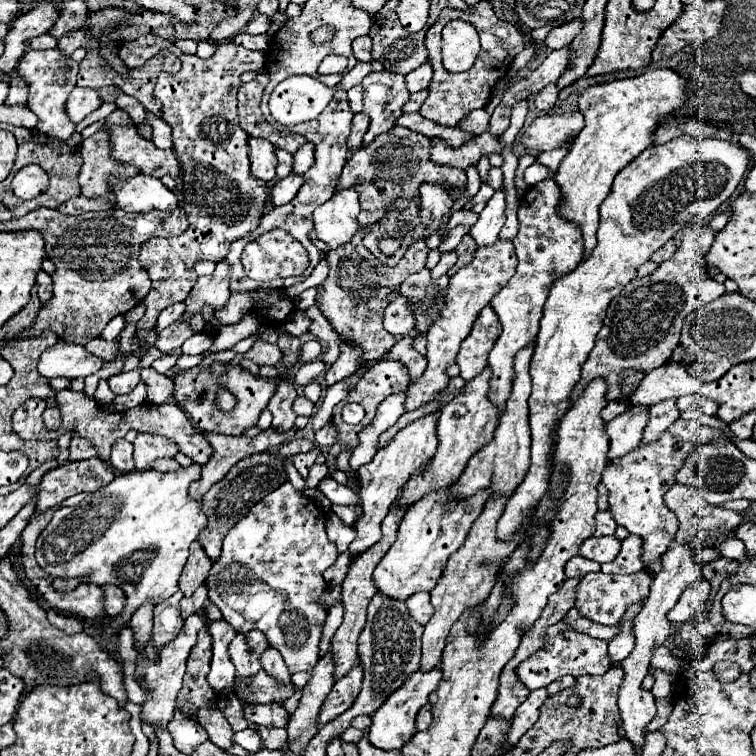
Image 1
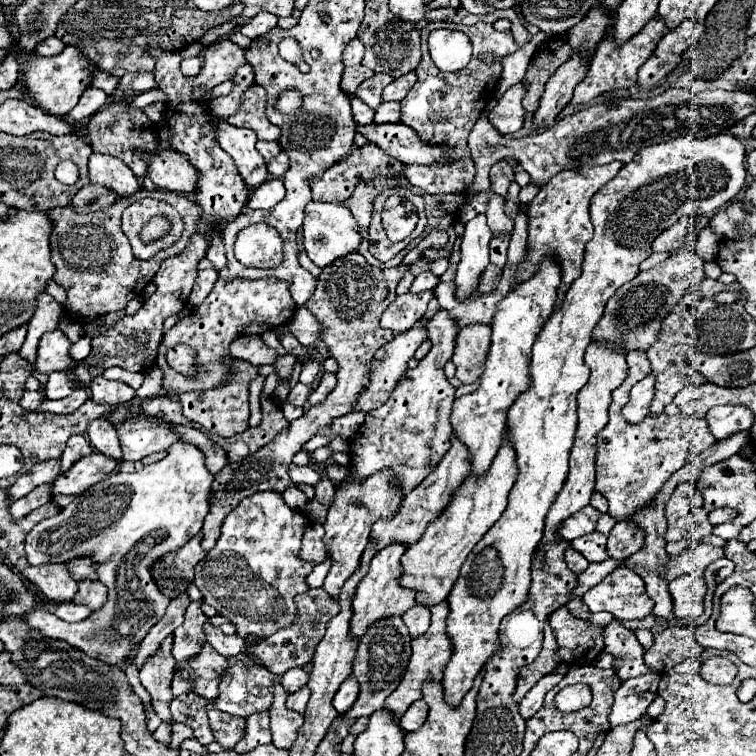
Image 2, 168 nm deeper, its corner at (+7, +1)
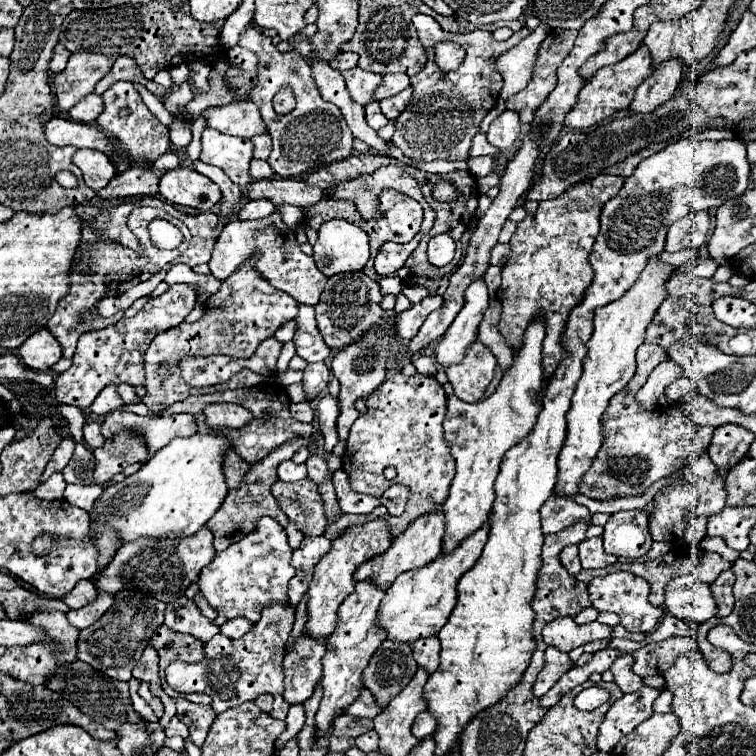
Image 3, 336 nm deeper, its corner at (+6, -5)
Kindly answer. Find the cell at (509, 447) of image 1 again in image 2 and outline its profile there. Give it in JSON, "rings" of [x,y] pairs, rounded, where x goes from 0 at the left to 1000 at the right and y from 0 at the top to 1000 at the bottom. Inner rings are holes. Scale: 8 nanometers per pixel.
{"rings":[[[668,577],[647,624],[636,632],[620,630],[604,648],[604,653],[599,653],[599,664],[594,667],[594,672],[589,672],[589,677],[575,690],[570,690],[570,696],[562,701],[560,712],[530,735],[528,772],[533,778],[554,783],[549,788],[552,799],[567,804],[594,791],[594,783],[607,762],[607,751],[618,741],[620,730],[665,680],[676,640],[681,638],[681,632],[684,632],[681,601]]]}

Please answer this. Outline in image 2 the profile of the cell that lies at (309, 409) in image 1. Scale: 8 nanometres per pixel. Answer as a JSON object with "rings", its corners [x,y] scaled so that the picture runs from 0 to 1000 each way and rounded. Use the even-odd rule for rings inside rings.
{"rings":[[[396,505],[396,508],[382,519],[382,532],[390,534],[390,537],[403,537],[403,532],[406,532],[406,526],[409,526],[409,519],[411,519],[411,511]]]}

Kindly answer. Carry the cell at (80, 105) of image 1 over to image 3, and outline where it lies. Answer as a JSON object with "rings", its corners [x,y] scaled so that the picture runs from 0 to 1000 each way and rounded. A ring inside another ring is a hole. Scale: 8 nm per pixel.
{"rings":[[[119,124],[114,130],[108,130],[95,146],[93,146],[93,153],[95,159],[101,161],[124,161],[130,156],[130,151],[138,146],[138,138],[135,138],[135,130],[130,124]]]}

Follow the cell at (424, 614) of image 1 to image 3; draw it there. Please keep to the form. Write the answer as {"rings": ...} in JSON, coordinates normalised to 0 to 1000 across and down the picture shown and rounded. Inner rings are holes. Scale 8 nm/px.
{"rings":[[[569,841],[566,847],[550,847],[545,854],[548,873],[553,881],[561,881],[566,889],[574,889],[579,884],[579,870],[582,870],[582,847],[579,841]]]}

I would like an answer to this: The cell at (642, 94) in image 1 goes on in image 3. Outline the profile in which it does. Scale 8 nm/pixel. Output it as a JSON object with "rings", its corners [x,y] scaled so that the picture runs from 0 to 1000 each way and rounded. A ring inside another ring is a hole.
{"rings":[[[791,230],[778,241],[759,243],[738,262],[712,267],[709,280],[701,288],[693,288],[677,310],[675,323],[680,339],[664,354],[664,378],[659,384],[659,397],[664,399],[661,439],[677,463],[683,463],[696,429],[717,413],[722,421],[722,447],[717,463],[717,487],[722,500],[730,497],[738,479],[749,471],[741,458],[741,442],[754,410],[765,402],[786,365],[778,349],[778,336],[794,304],[791,286],[796,270],[815,259],[823,243],[825,235],[810,230]]]}

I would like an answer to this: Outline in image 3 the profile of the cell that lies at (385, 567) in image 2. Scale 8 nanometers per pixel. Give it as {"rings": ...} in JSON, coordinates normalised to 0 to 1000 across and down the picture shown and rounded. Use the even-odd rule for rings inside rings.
{"rings":[[[492,767],[484,770],[474,770],[471,780],[452,796],[452,802],[447,804],[447,828],[444,833],[437,839],[434,852],[431,852],[431,868],[426,870],[426,881],[429,881],[429,892],[426,892],[426,910],[429,910],[429,921],[418,944],[418,963],[421,971],[429,971],[439,952],[452,944],[452,939],[474,923],[479,907],[476,892],[484,884],[489,868],[497,862],[497,857],[505,852],[505,847],[511,847],[511,833],[505,833],[505,828],[497,825],[497,815],[500,815],[500,802],[508,791],[508,778],[500,778],[500,772],[495,772]]]}

